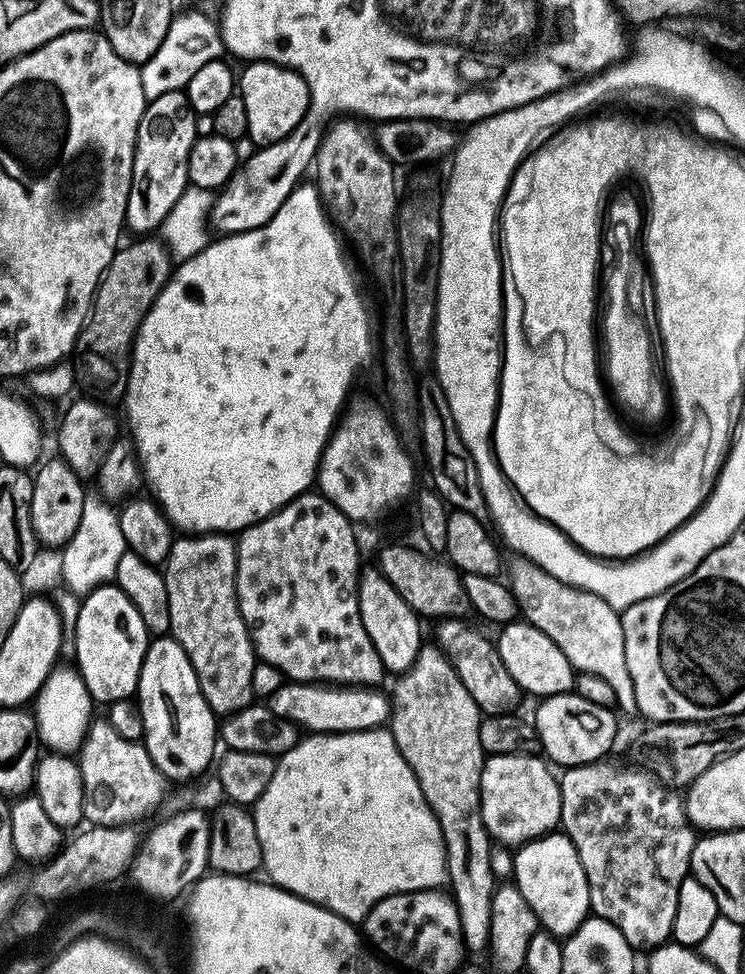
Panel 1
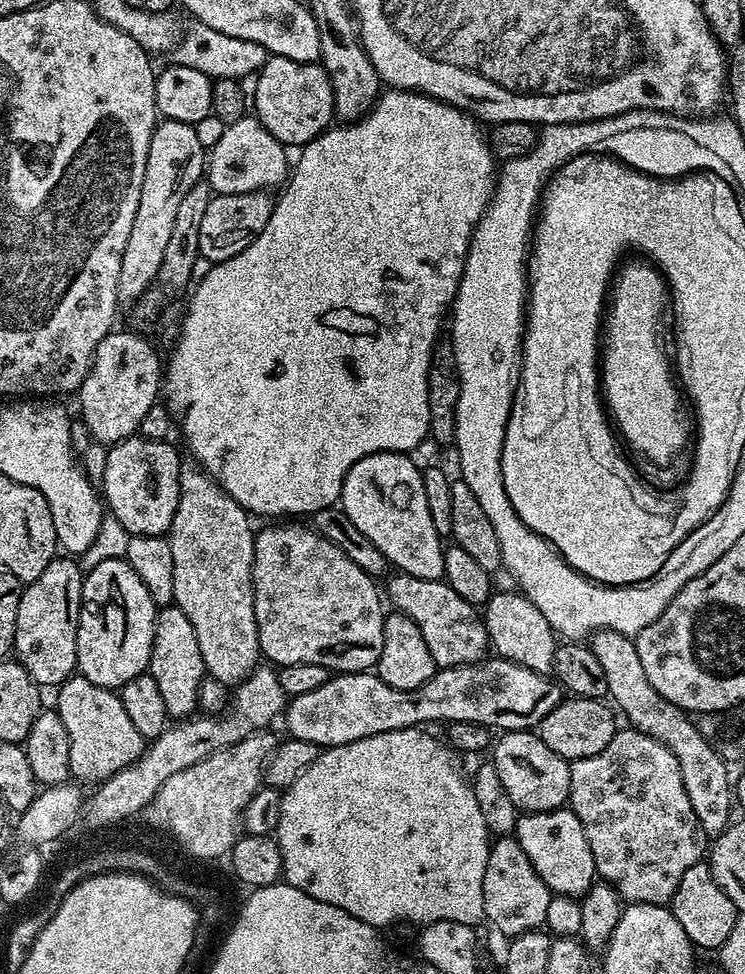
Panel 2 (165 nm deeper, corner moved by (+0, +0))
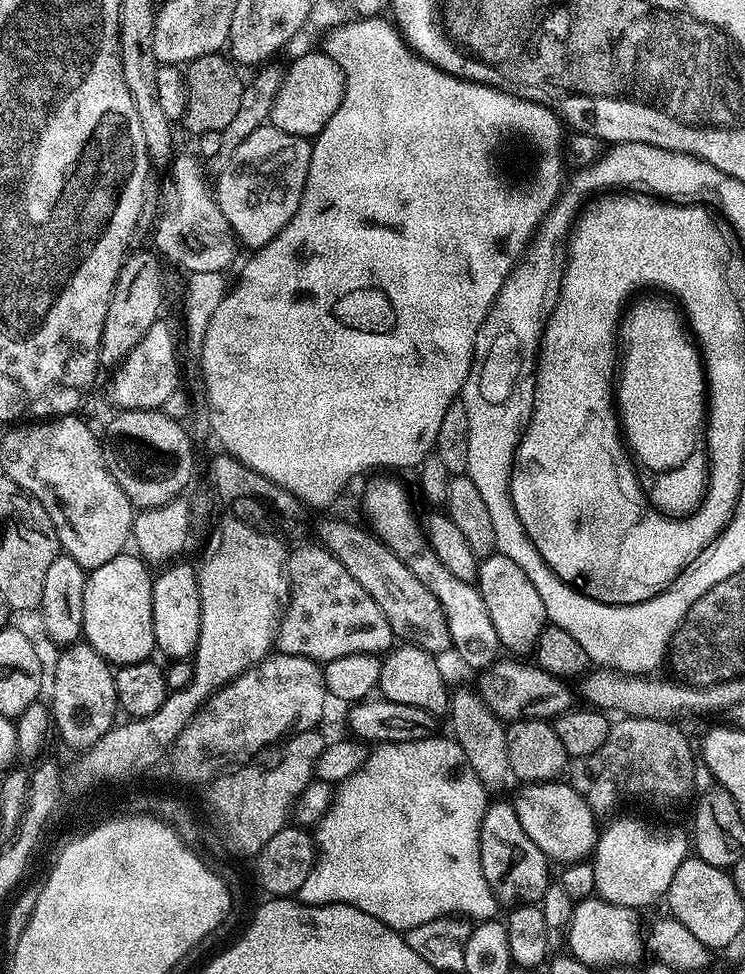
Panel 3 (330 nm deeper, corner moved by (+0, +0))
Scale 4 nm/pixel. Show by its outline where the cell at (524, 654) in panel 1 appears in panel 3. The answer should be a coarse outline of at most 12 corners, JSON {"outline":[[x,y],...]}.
{"outline":[[483,557],[475,585],[501,649],[531,653],[549,619],[522,566]]}

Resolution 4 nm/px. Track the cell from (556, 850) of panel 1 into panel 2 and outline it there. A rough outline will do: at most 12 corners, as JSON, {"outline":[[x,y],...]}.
{"outline":[[571,807],[525,812],[514,835],[555,895],[597,879]]}

